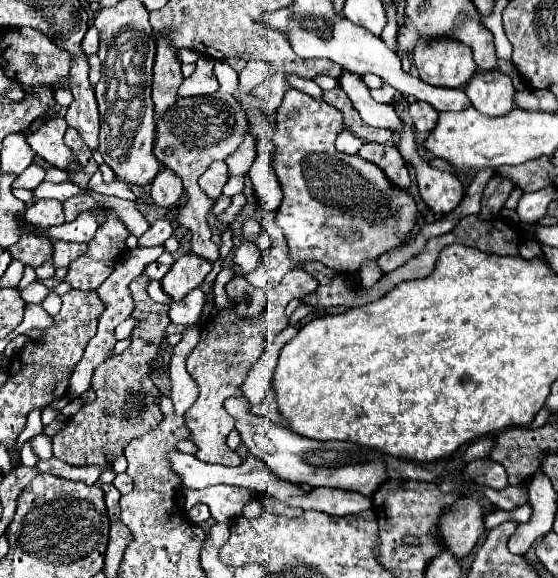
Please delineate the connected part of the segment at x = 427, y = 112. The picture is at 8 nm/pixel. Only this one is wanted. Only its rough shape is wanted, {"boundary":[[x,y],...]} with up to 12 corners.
{"boundary":[[426,102],[410,104],[416,132],[432,130],[438,112]]}

